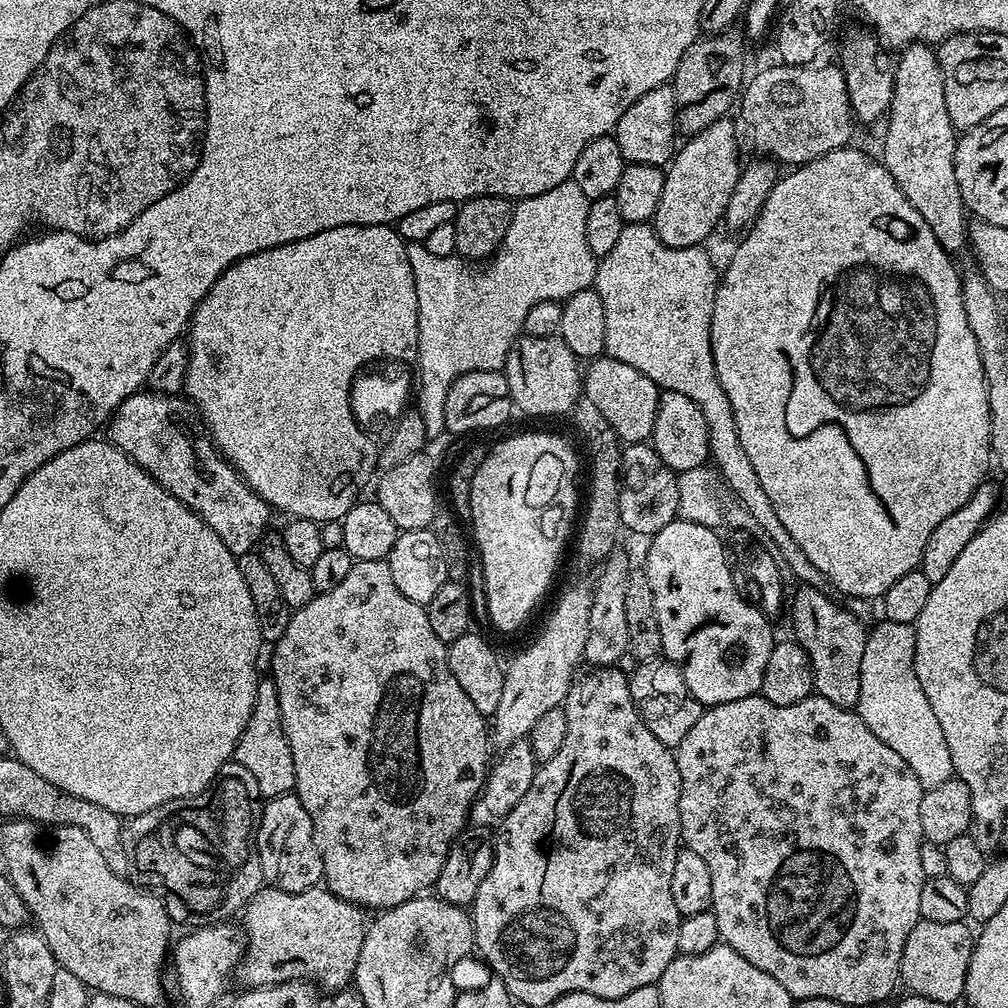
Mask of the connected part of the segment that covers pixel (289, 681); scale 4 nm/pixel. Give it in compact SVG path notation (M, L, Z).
M358 560L353 563L349 576L339 586L334 586L334 590L316 593L310 602L306 602L306 606L293 611L286 626L286 634L274 642L273 648L276 649L272 652L270 678L278 686L282 730L286 734L286 742L290 742L290 754L294 758L294 794L302 802L306 814L310 814L324 867L323 883L328 891L347 904L357 905L364 910L393 908L427 893L435 885L452 845L465 831L463 828L468 820L468 807L477 803L490 767L490 728L486 717L480 713L478 706L474 706L474 702L470 702L466 690L458 686L454 674L450 674L448 645L443 644L430 627L427 607L410 602L410 598L406 598L406 594L394 586L394 577L390 575L387 560Z

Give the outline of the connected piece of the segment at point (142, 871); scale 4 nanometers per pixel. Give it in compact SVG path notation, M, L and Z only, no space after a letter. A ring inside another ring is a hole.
M229 762L218 770L218 774L212 780L212 786L202 794L191 796L185 800L171 800L154 810L146 810L142 814L131 817L124 828L124 849L128 851L128 876L133 884L140 885L141 888L149 891L159 898L166 906L168 919L173 925L188 924L189 929L205 928L208 924L218 924L227 921L228 916L232 916L241 911L244 905L252 899L255 892L264 884L264 875L258 862L258 850L256 849L256 831L260 829L260 813L262 811L262 797L258 790L258 782L254 782L254 774L246 770L246 766Z

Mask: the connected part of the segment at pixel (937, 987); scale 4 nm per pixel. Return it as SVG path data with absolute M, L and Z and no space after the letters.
M921 920L916 923L914 930L910 930L910 938L906 938L906 946L902 950L902 962L900 963L900 979L903 987L908 987L907 991L913 996L925 996L934 1002L946 1002L950 1006L955 1005L955 1000L959 1001L964 995L964 987L966 986L966 970L970 966L970 958L972 957L972 945L974 943L974 932L967 928L964 920L958 922L930 922L929 920Z

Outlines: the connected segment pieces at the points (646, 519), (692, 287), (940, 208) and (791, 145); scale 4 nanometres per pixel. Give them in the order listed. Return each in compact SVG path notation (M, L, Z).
M651 443L627 445L620 453L620 522L625 529L629 528L632 532L637 532L643 538L651 538L658 534L658 530L662 530L662 526L666 526L672 520L677 519L678 510L678 482L676 481L677 473L670 470L670 466L666 466L666 462L662 462L662 458L658 458L656 451L652 449Z
M625 223L622 230L621 237L617 239L617 243L614 245L613 249L610 250L609 254L599 259L596 267L596 278L593 287L596 289L597 294L602 298L603 309L606 310L606 348L605 353L609 356L614 357L614 359L625 362L627 365L634 366L636 370L640 373L646 374L656 385L658 385L663 391L670 391L676 393L685 394L686 397L690 398L696 403L696 405L702 410L703 417L706 418L707 422L707 432L708 432L708 449L709 457L715 466L715 469L719 472L721 479L725 482L727 487L730 486L733 492L736 494L737 498L743 502L747 512L754 518L755 522L766 532L767 536L772 540L774 546L773 549L776 551L777 557L781 560L781 563L792 572L793 576L800 580L798 581L801 585L805 587L822 589L827 591L829 589L828 579L822 574L814 562L810 562L810 558L807 558L806 554L802 551L802 546L795 541L793 537L789 534L786 526L779 521L778 514L774 511L773 503L770 502L770 498L766 495L766 490L762 488L762 484L758 481L758 474L754 471L754 466L750 465L750 458L746 455L746 450L741 447L741 440L738 438L737 432L737 422L734 421L733 407L730 405L730 400L726 397L726 392L722 389L721 380L718 378L717 367L714 366L713 350L712 350L712 316L714 308L714 298L716 297L716 290L719 284L719 271L715 270L714 264L705 251L706 248L701 245L696 245L694 247L670 247L666 246L665 243L658 239L655 229L649 224L642 223Z
M931 43L910 44L899 53L894 74L894 94L886 113L887 120L888 129L884 132L884 156L882 155L884 167L890 170L894 182L898 182L898 190L902 190L906 198L910 198L910 206L914 206L914 210L918 210L918 214L926 218L930 230L934 230L934 238L938 238L938 242L950 254L957 254L956 252L966 248L966 209L954 170L958 130L950 122L950 114L946 110L946 90L940 57Z
M776 62L773 68L764 68L756 77L745 83L738 97L740 120L735 121L739 143L745 149L753 148L753 153L763 154L784 166L809 164L830 150L838 150L849 143L852 136L854 117L848 101L848 90L844 81L844 71L835 63L786 64Z

